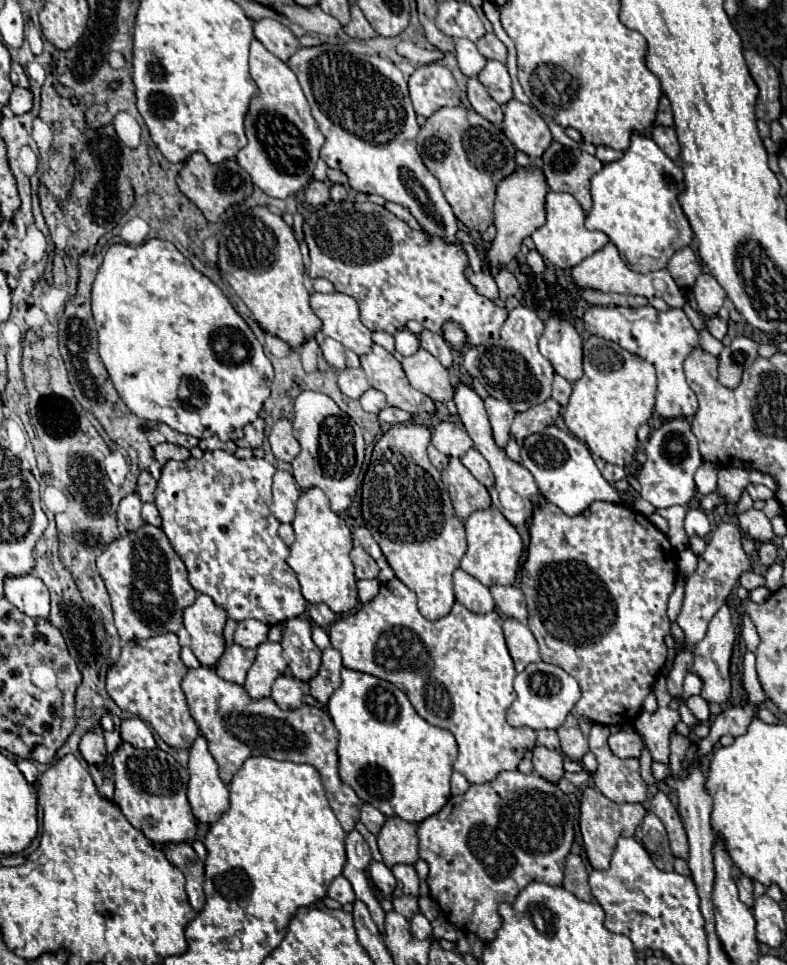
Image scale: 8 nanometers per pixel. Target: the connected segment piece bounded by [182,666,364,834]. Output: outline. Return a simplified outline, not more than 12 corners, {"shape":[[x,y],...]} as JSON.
{"shape":[[208,666],[182,678],[224,784],[250,756],[310,764],[346,834],[364,802],[338,776],[322,708],[284,712]]}

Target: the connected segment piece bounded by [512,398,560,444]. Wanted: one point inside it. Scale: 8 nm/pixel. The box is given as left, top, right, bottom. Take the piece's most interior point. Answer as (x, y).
(535, 419)

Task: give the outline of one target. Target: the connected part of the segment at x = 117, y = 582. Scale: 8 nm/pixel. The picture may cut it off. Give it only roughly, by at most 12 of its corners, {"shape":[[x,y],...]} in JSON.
{"shape":[[162,528],[98,556],[124,644],[178,632],[196,602]]}

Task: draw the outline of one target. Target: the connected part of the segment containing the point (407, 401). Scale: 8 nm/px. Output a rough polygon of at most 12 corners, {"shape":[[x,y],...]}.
{"shape":[[374,344],[360,362],[372,388],[410,414],[434,412],[400,362]]}

